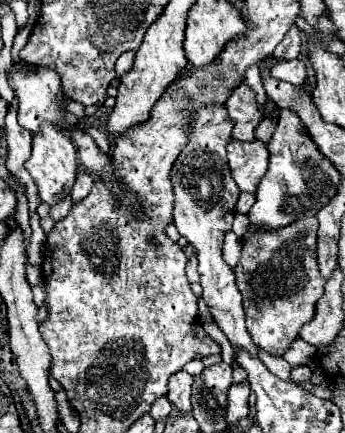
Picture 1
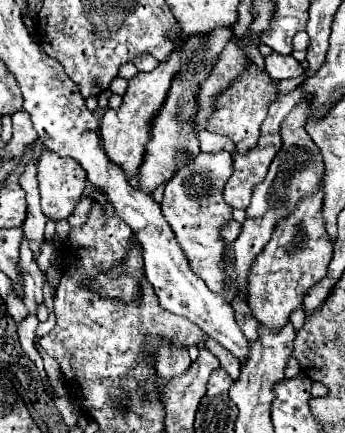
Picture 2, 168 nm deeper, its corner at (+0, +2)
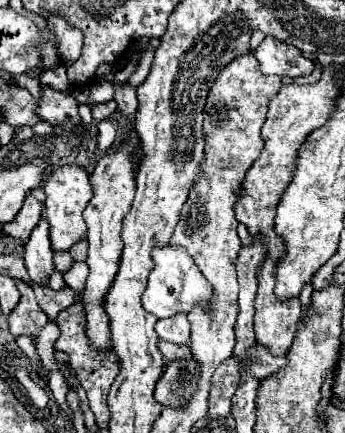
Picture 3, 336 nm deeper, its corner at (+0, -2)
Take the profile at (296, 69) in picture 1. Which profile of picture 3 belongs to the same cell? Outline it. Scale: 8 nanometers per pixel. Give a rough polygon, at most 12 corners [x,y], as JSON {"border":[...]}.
{"border":[[273,36],[255,50],[263,74],[297,78],[315,68]]}

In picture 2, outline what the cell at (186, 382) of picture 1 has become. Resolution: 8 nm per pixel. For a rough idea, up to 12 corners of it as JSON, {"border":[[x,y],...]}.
{"border":[[163,344],[157,356],[157,376],[169,382],[191,366],[185,348]]}

